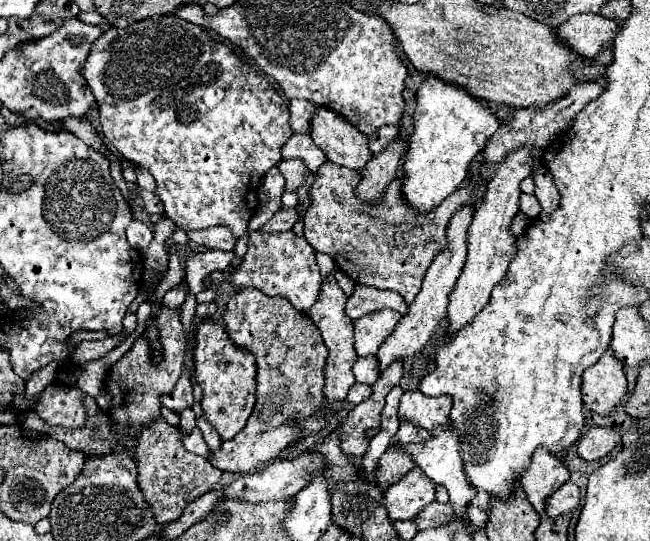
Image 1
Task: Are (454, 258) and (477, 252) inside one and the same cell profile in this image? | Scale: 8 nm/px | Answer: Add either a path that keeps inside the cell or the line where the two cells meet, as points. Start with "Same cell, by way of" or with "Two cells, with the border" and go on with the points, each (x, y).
Two cells, with the border (445, 323), (449, 303), (448, 297), (452, 289), (454, 289), (454, 285), (465, 263), (467, 255), (467, 230), (475, 213), (475, 205)

